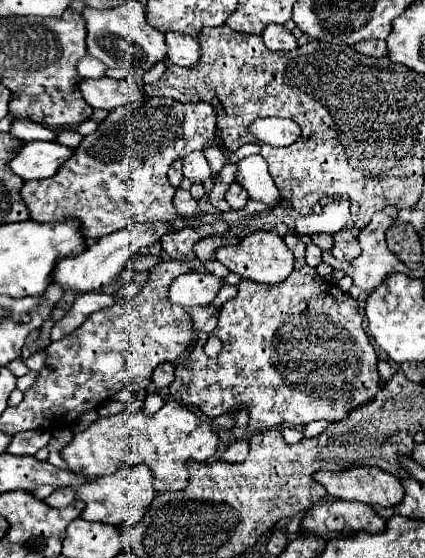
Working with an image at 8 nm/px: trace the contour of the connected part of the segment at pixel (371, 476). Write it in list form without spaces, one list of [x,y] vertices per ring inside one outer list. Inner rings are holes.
[[[352,467],[342,471],[318,471],[314,479],[326,487],[328,495],[344,501],[394,507],[404,499],[398,477],[378,467]]]

